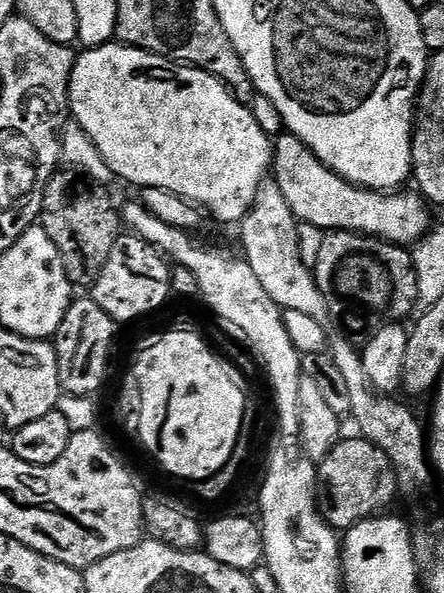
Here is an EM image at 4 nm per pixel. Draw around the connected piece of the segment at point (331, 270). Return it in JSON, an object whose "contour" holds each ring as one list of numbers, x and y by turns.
{"contour":[[353,231,324,234,313,274,325,297,328,316,348,327,352,336,362,331,374,333,390,323,403,323,416,310,417,273,412,252,397,243,356,235]]}

